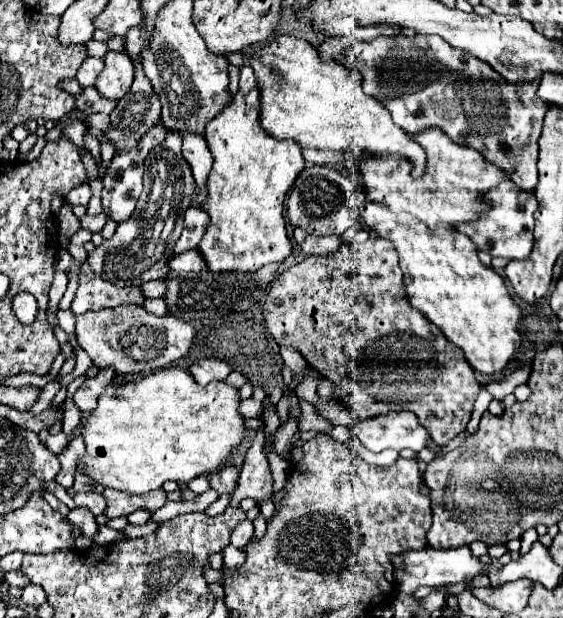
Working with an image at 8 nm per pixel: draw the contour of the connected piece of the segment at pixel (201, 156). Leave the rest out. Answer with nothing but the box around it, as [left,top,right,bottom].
[180,130,212,206]

